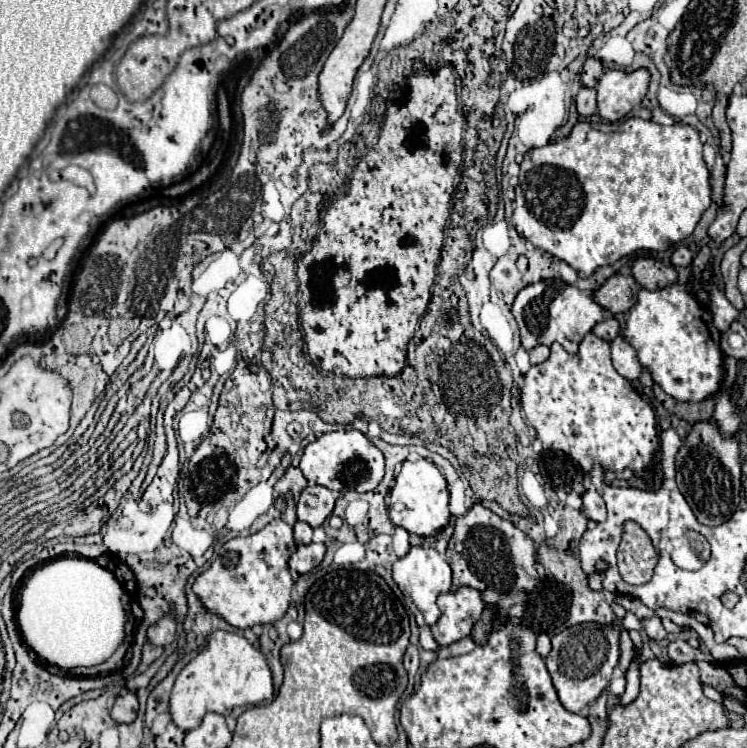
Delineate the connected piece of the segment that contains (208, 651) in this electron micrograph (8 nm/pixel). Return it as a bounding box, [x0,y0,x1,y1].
[169,629,273,731]

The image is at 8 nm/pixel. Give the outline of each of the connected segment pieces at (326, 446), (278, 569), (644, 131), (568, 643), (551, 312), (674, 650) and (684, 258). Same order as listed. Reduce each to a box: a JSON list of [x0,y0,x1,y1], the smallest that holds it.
[[301,427,385,493],[193,519,295,629],[513,117,711,277],[545,613,641,713],[513,279,603,353],[669,641,717,667],[671,245,693,267]]

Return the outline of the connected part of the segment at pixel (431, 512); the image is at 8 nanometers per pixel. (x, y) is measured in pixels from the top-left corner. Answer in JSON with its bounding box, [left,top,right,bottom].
[389,459,449,537]

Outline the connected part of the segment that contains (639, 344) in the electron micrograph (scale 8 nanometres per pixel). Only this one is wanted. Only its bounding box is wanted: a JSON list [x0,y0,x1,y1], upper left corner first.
[623,285,725,403]

